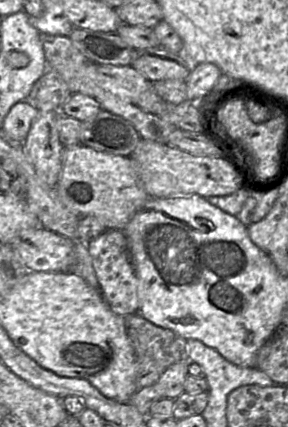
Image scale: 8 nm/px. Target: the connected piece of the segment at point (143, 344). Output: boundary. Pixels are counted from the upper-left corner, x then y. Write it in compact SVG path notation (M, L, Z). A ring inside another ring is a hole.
M139 312L126 317L126 330L129 340L135 352L136 366L136 387L137 390L154 385L161 374L171 365L189 361L186 351L187 340L169 329L154 325L143 318Z

